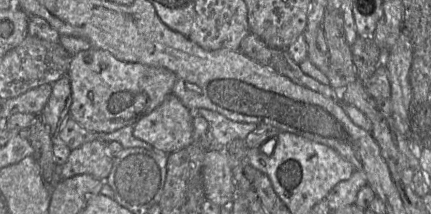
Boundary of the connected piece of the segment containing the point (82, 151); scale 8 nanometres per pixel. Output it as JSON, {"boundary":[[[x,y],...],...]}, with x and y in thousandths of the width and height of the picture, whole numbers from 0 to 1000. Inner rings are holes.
{"boundary":[[[220,650],[167,696],[155,748],[137,780],[137,827],[206,813],[241,846],[260,785],[262,738],[251,720],[248,668]]]}

